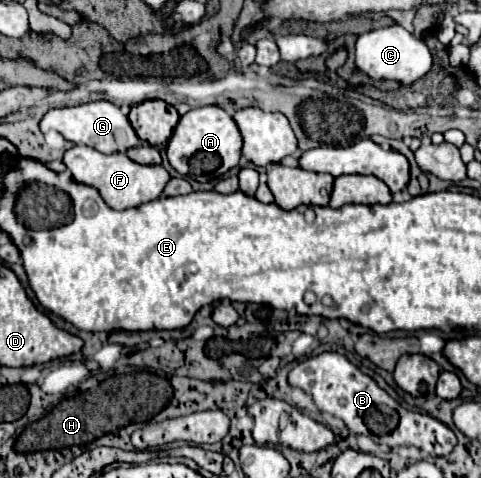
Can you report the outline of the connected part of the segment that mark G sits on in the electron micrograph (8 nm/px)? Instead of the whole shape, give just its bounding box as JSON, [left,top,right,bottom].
[40,100,140,154]

